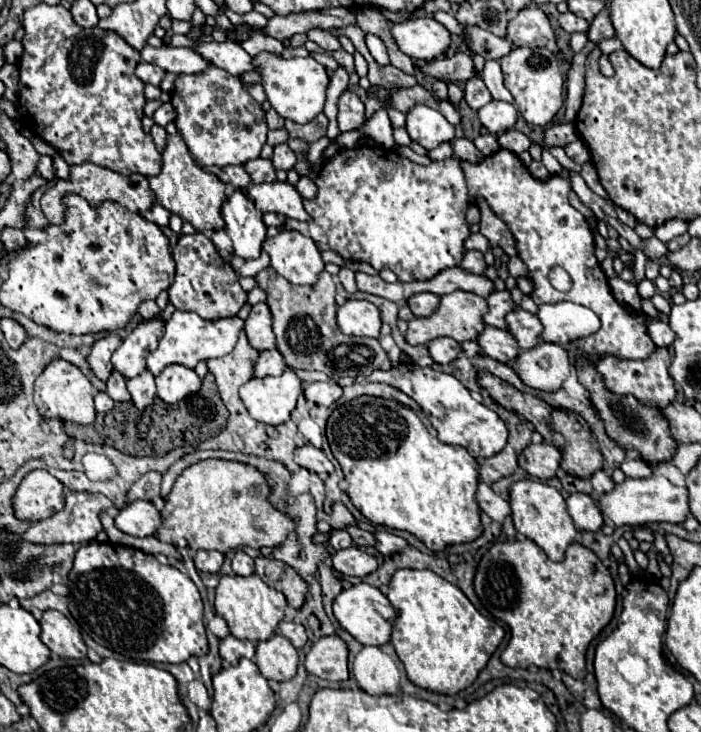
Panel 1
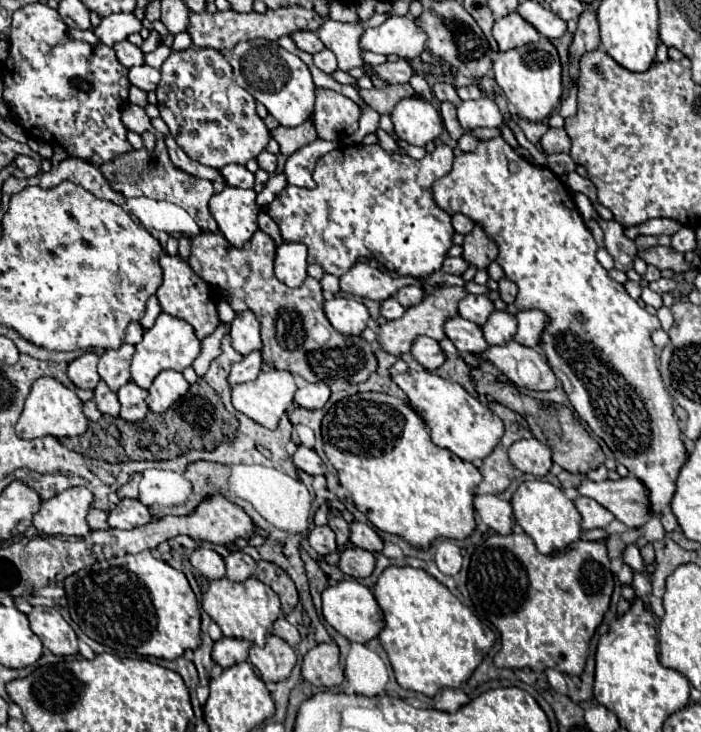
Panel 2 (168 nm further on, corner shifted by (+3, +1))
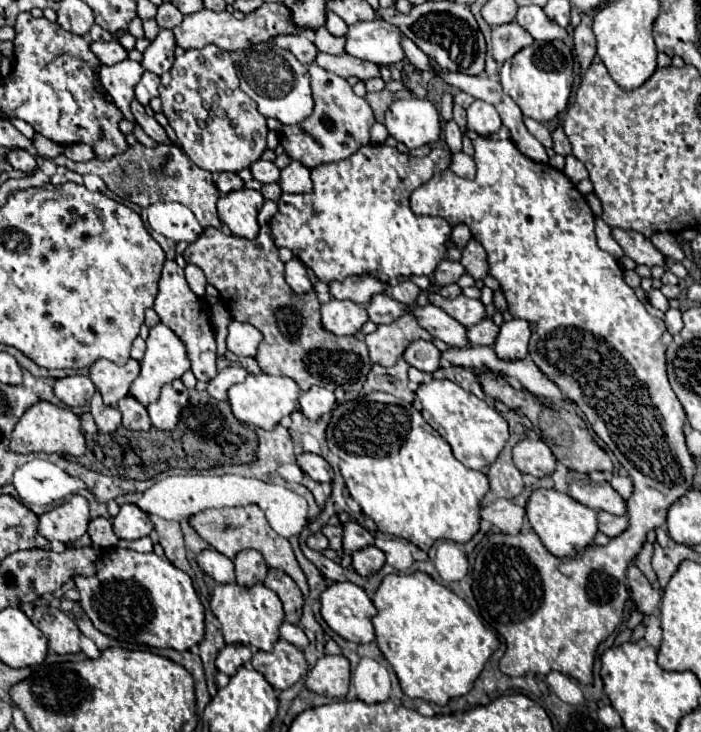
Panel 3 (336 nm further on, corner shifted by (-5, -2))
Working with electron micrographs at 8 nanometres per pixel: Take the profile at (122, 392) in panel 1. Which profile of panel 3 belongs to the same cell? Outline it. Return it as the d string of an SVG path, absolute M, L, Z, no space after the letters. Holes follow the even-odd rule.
M95 394L95 396L91 398L89 406L91 406L91 414L93 414L93 420L95 420L99 432L109 434L109 432L115 432L115 430L121 426L119 410L109 408L109 406L103 406L103 400L99 398L99 394Z

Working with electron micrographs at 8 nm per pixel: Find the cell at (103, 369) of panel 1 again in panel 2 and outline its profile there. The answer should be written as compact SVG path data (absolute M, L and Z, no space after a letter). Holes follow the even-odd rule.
M85 351L77 359L73 359L67 365L67 375L73 381L75 387L81 389L95 389L99 383L99 373L97 373L97 363L101 355L97 351Z

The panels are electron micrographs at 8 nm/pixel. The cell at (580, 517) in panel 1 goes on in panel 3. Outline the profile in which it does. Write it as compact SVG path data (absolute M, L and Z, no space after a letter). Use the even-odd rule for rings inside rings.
M599 512L599 530L603 534L607 534L609 538L615 538L619 536L621 532L625 532L625 528L629 526L629 518L627 514L625 516L613 516L609 512Z

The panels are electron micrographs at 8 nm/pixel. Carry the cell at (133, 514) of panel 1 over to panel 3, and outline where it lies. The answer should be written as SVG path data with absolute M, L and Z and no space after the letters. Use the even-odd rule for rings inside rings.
M123 504L119 514L113 518L113 532L121 540L139 540L143 536L149 536L151 530L153 522L135 504Z

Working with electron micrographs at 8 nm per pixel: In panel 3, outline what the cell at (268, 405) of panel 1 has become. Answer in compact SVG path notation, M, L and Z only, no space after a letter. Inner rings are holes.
M247 374L245 382L235 384L227 390L233 416L247 426L257 426L263 430L273 430L283 416L289 416L293 410L299 408L297 394L299 388L295 386L295 380L287 376L271 376L271 374Z

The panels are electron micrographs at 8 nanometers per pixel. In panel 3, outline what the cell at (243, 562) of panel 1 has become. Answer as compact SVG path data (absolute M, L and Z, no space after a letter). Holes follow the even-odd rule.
M241 550L233 562L239 586L251 588L255 584L263 584L269 568L257 550Z

